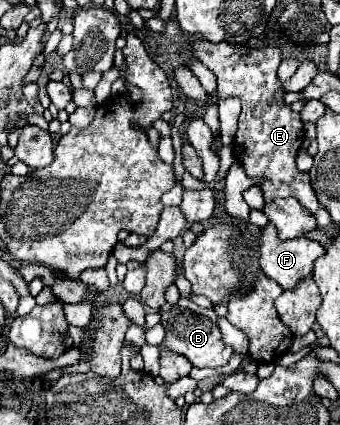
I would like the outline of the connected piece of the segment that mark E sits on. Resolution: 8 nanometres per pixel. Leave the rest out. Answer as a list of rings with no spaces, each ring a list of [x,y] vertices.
[[[174,16],[166,20],[164,34],[168,38],[188,38],[194,56],[200,58],[202,64],[216,74],[218,78],[216,102],[232,96],[240,98],[242,112],[238,120],[236,142],[232,148],[236,160],[242,164],[246,174],[250,178],[262,178],[260,188],[264,192],[264,202],[292,196],[306,210],[314,214],[318,210],[318,202],[310,186],[310,178],[306,172],[300,172],[294,162],[304,142],[304,124],[300,120],[300,114],[290,110],[290,106],[284,102],[286,96],[284,82],[280,82],[276,76],[276,70],[282,62],[282,48],[276,44],[268,44],[262,48],[250,48],[248,44],[228,44],[228,42],[214,44],[196,34],[182,32]]]

